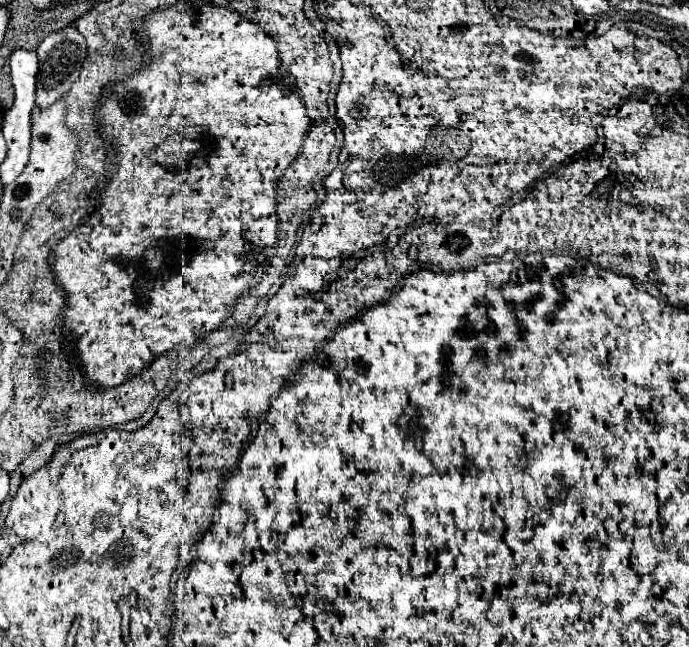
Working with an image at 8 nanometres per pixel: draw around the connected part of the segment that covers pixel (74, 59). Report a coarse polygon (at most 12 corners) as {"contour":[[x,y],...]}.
{"contour":[[71,25],[37,47],[39,107],[79,79],[85,37]]}

